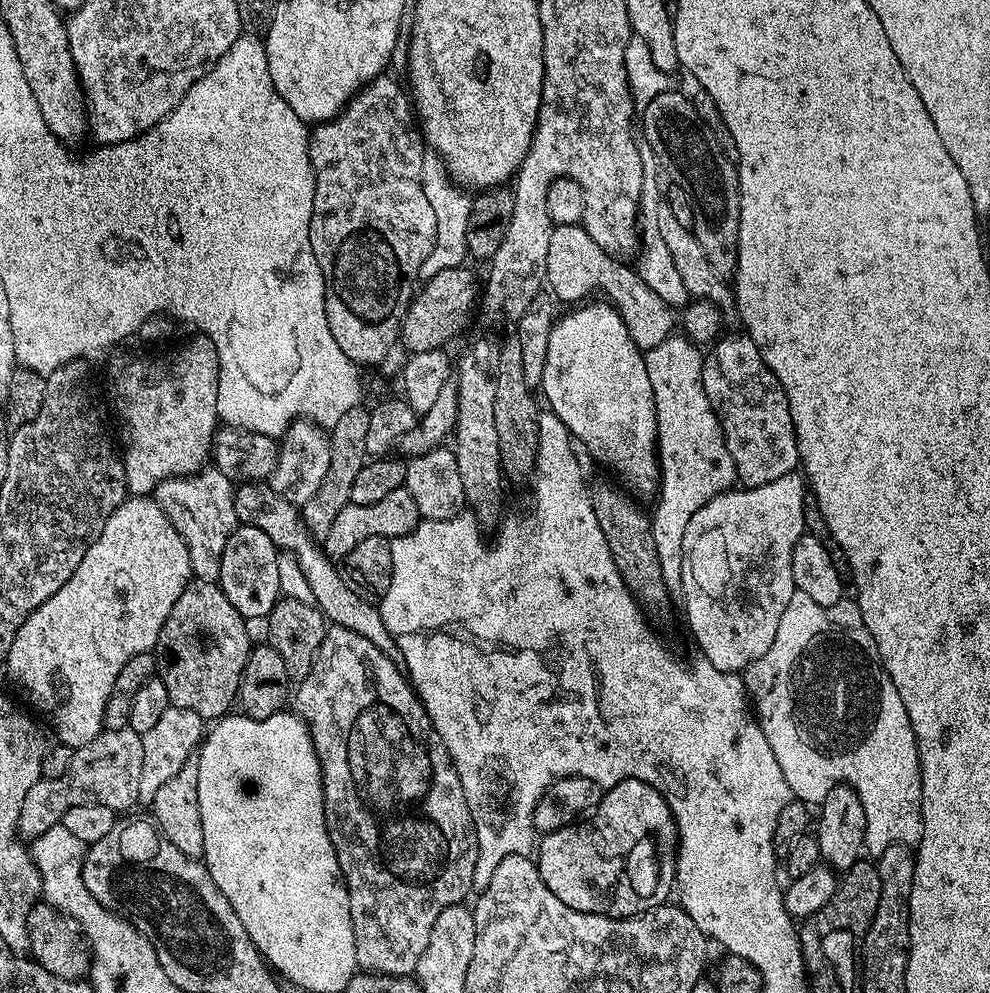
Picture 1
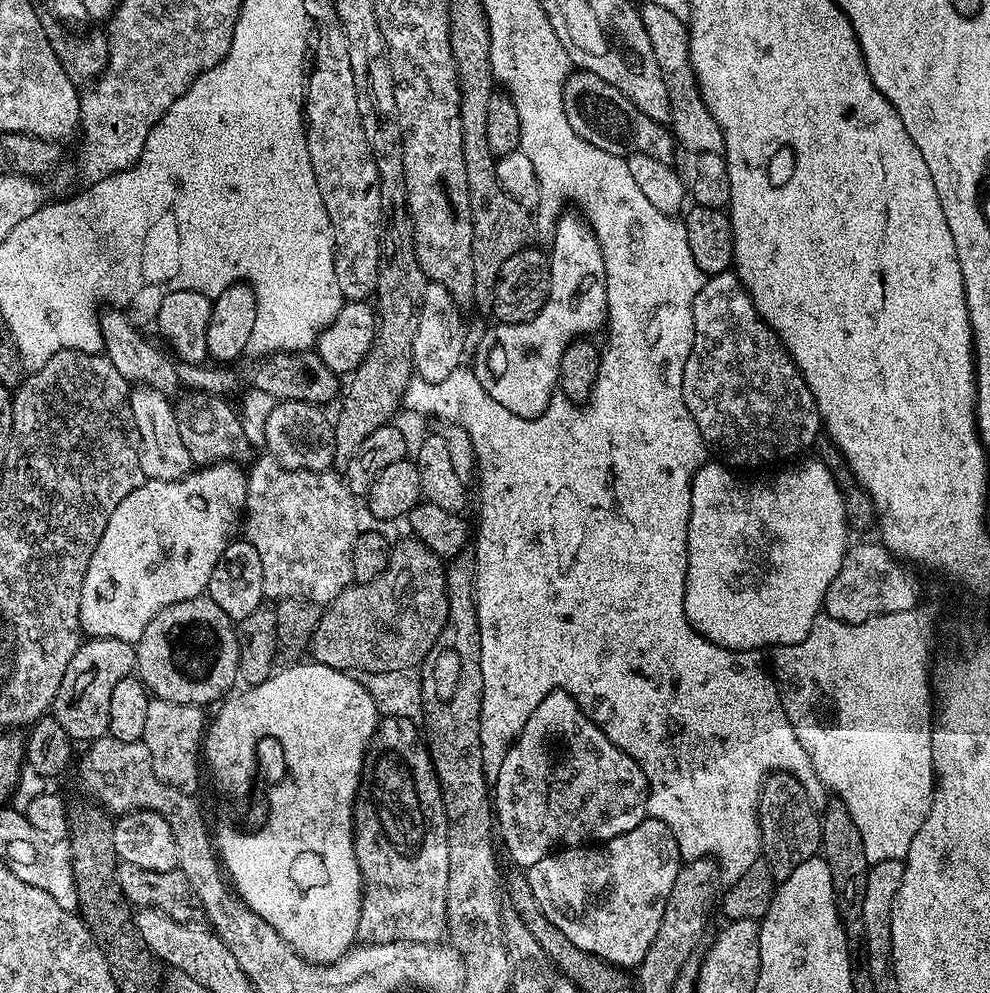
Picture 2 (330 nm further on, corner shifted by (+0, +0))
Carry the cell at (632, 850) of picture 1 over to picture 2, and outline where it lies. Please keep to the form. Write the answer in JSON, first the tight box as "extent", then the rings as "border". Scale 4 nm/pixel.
{"extent":[526,818,681,970],"border":[[[645,818],[641,824],[634,826],[634,830],[626,830],[626,834],[618,834],[618,838],[610,838],[597,843],[595,846],[564,846],[557,851],[550,852],[538,862],[534,862],[534,866],[526,869],[526,875],[528,877],[528,885],[532,891],[532,897],[536,900],[540,913],[551,924],[558,926],[560,933],[568,938],[574,946],[588,952],[590,955],[597,956],[598,959],[606,961],[607,964],[613,965],[617,969],[632,970],[644,961],[646,950],[650,950],[650,942],[654,942],[655,935],[658,933],[658,928],[662,923],[662,914],[666,908],[667,895],[670,894],[671,887],[674,885],[674,878],[678,877],[681,865],[680,847],[676,841],[676,835],[670,830],[670,826],[661,820]]]}

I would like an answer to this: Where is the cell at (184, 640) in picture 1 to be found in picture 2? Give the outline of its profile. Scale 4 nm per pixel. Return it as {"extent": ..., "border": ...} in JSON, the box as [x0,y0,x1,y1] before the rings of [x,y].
{"extent":[134,594,240,705],"border":[[[206,594],[163,608],[150,626],[146,626],[142,638],[136,641],[134,647],[138,679],[157,700],[215,705],[233,691],[232,683],[237,683],[240,674],[236,624],[226,610],[222,610],[222,606]]]}

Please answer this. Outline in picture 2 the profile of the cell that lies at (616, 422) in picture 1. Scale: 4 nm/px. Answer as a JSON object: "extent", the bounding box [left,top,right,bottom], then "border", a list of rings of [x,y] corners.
{"extent":[479,215,608,420],"border":[[[561,215],[556,221],[556,235],[551,237],[552,252],[548,262],[548,297],[542,310],[532,320],[524,324],[497,323],[496,328],[488,332],[484,340],[484,348],[488,357],[484,360],[484,372],[479,373],[480,383],[501,406],[506,406],[523,420],[533,420],[546,410],[558,388],[560,363],[566,346],[574,338],[584,338],[588,332],[596,332],[605,327],[608,319],[608,299],[606,298],[606,266],[602,262],[602,250],[598,246],[592,229],[579,215]]]}

